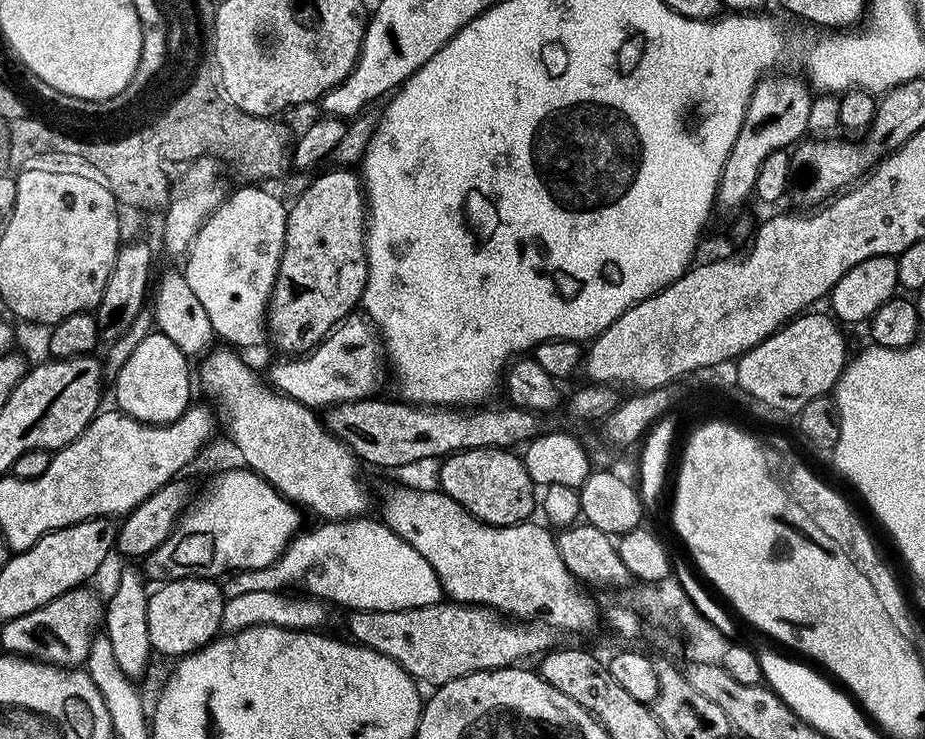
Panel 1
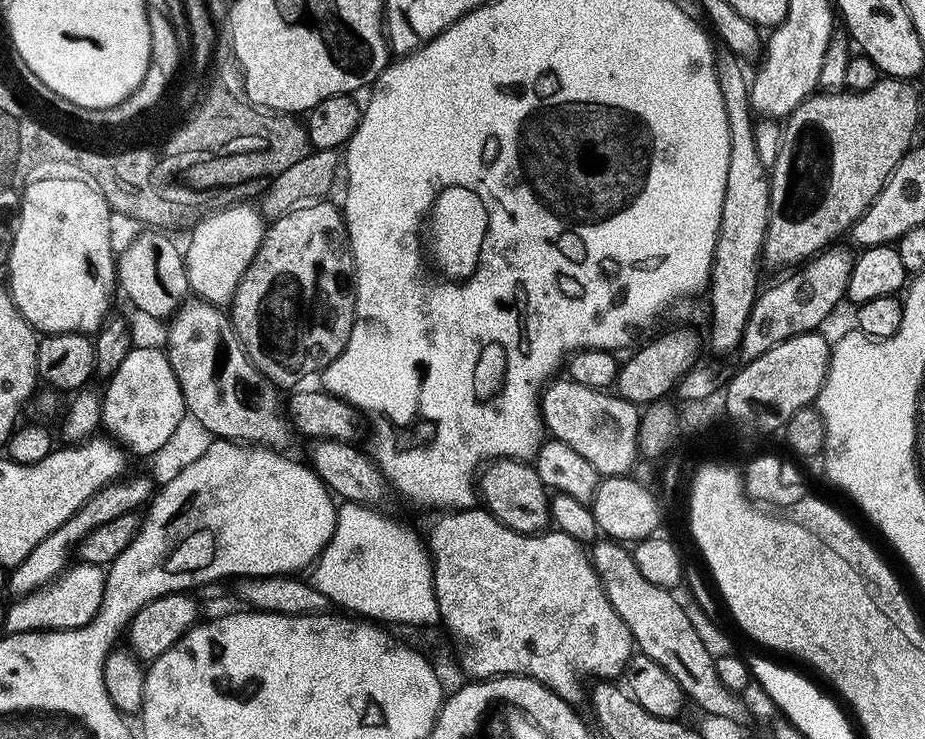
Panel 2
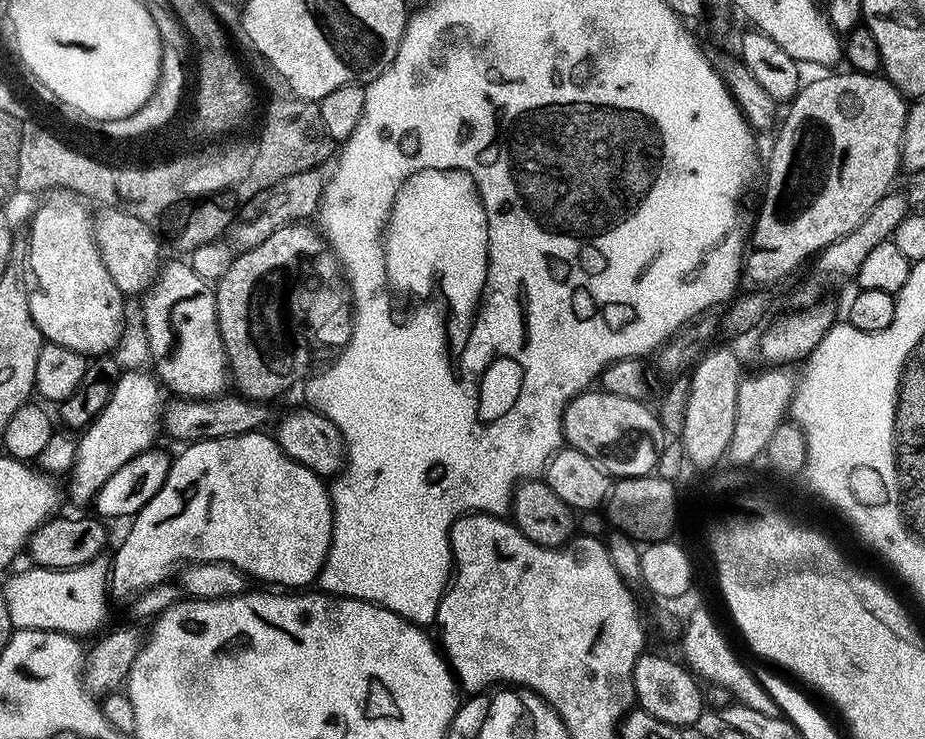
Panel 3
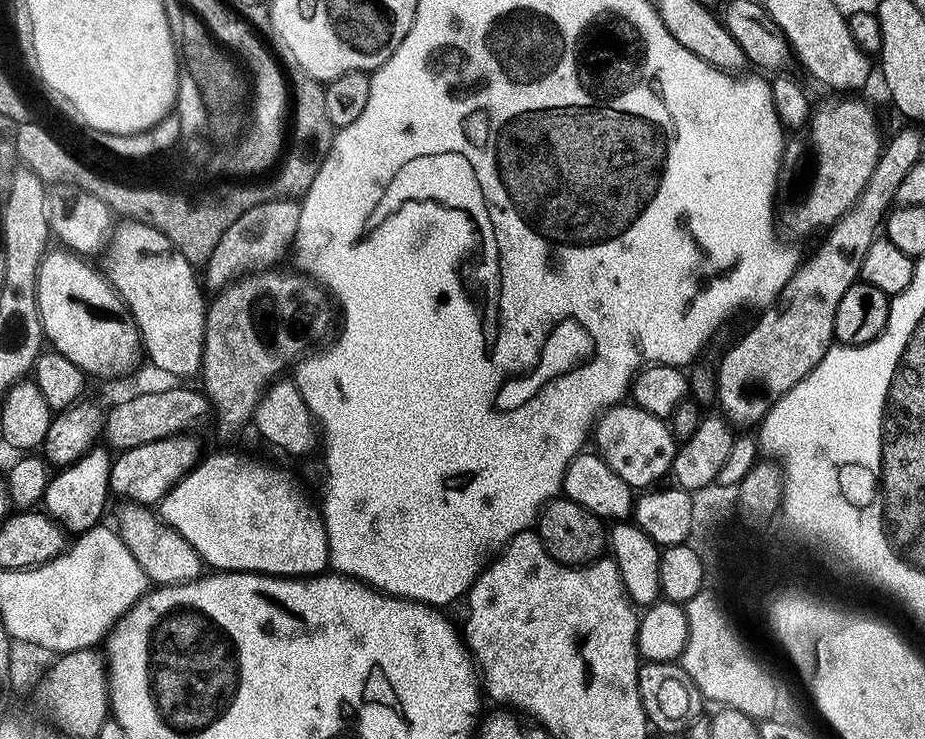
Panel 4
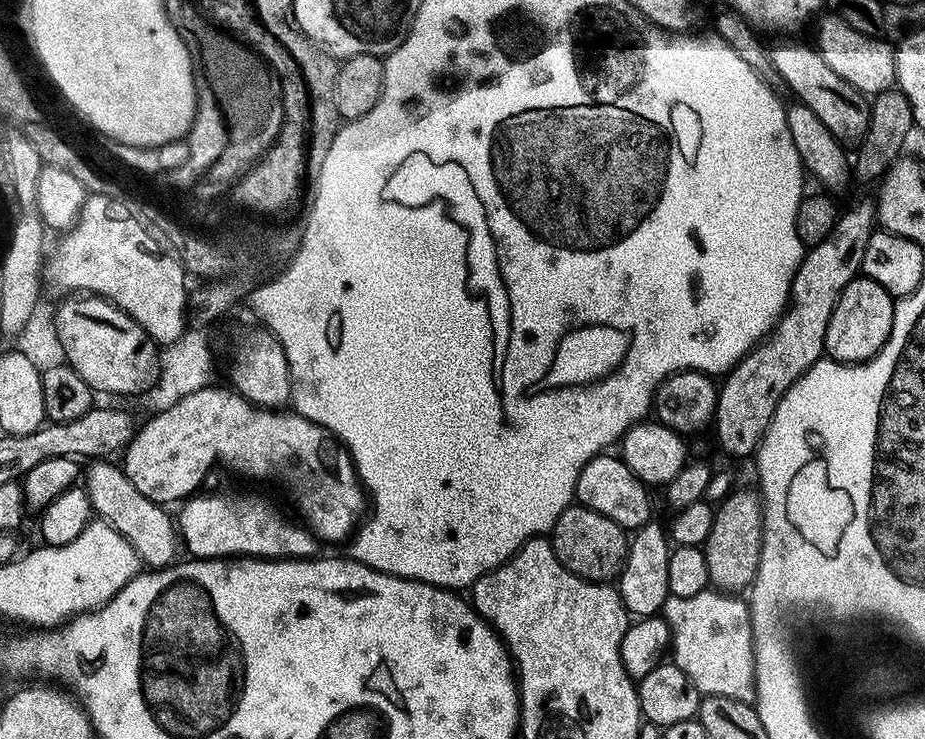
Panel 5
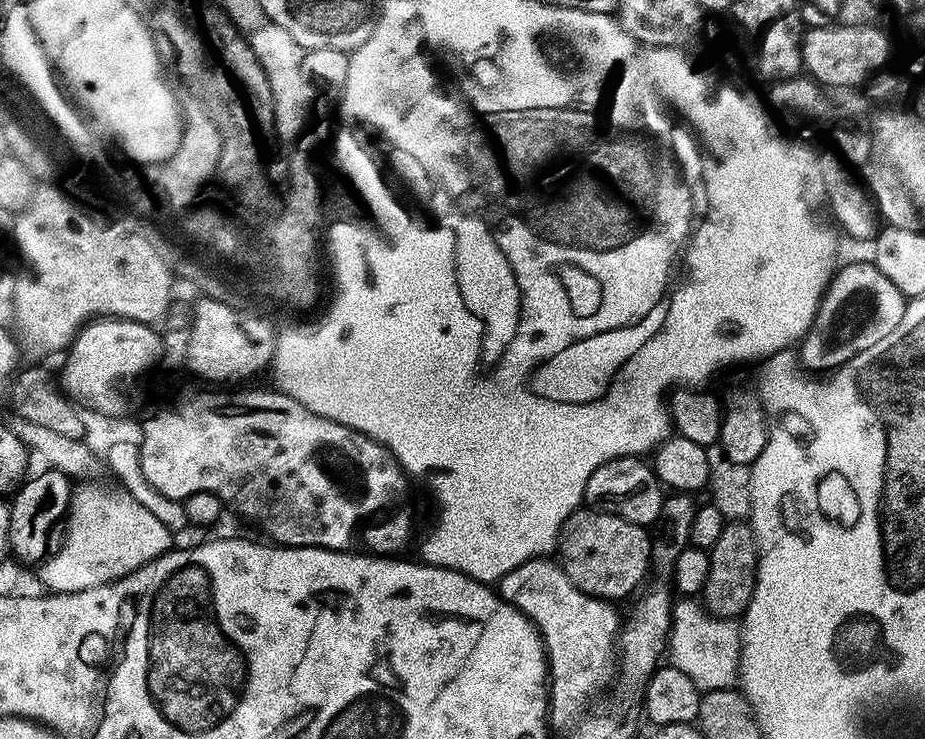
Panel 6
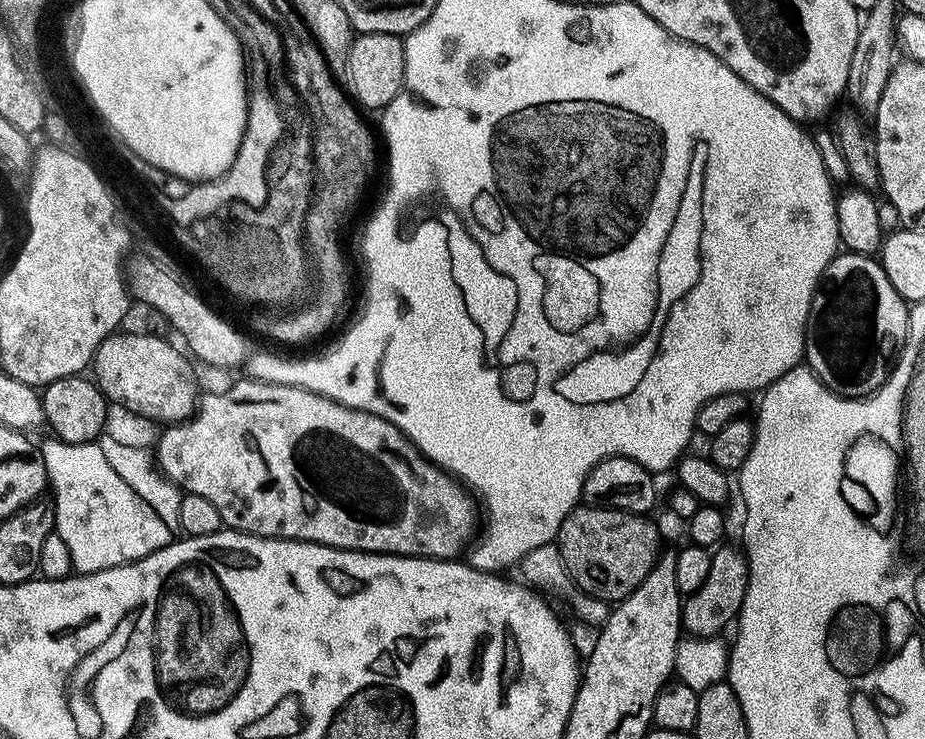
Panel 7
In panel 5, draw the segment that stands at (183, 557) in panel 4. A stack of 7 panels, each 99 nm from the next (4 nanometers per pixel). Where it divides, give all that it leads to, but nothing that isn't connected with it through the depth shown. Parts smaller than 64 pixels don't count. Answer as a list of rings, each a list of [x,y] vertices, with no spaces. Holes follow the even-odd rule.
[[[102,458],[89,464],[91,465],[87,470],[86,467],[84,470],[84,480],[86,476],[86,498],[91,509],[127,538],[147,567],[155,570],[173,563],[177,557],[175,554],[179,543],[173,517],[171,520],[167,514],[169,511],[163,505],[156,504],[139,493],[119,465],[114,466],[111,461]]]

